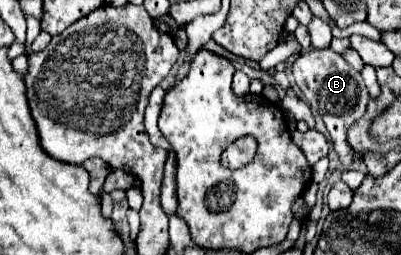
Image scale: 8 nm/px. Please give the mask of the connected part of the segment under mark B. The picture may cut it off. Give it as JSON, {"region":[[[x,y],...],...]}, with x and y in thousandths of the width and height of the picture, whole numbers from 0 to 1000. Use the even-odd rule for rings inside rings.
{"region":[[[773,192],[738,224],[728,247],[728,286],[738,310],[738,333],[748,341],[763,404],[788,427],[823,522],[823,553],[833,569],[833,592],[848,616],[848,639],[858,663],[868,663],[883,639],[883,584],[868,561],[868,498],[893,475],[913,412],[923,396],[918,349],[908,333],[908,310],[893,278],[883,278],[848,208],[833,208],[828,192]]]}

